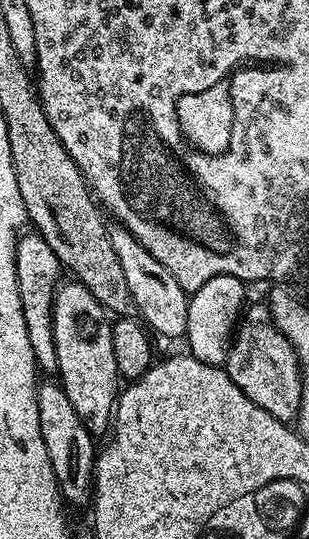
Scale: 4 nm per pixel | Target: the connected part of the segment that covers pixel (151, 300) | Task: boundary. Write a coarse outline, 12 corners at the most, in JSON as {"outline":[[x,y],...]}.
{"outline":[[126,226],[108,229],[140,321],[182,337],[190,295]]}

